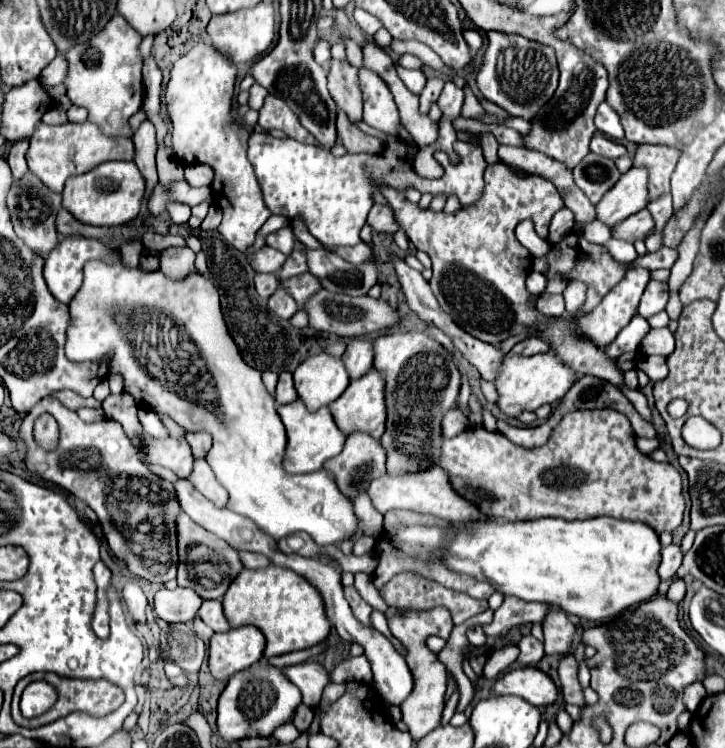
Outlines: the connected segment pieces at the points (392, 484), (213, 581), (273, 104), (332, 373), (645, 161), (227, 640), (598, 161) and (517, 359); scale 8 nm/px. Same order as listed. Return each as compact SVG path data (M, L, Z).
M438 465L432 467L432 471L422 471L420 475L404 475L404 477L384 475L380 479L374 479L374 483L370 483L368 495L372 499L372 505L380 513L386 513L390 509L406 509L406 511L414 511L414 513L430 513L434 517L446 519L446 521L456 523L456 525L460 525L460 523L466 525L466 523L472 523L472 521L490 519L476 505L472 505L470 501L466 501L464 497L460 497L452 489L446 471L440 469Z
M182 513L176 523L178 523L178 555L180 555L178 587L192 587L202 599L222 599L230 583L244 569L238 551L232 549L214 533L194 523L186 513Z
M268 95L264 99L264 105L260 107L258 125L262 129L266 129L266 131L280 129L280 131L284 131L288 137L292 137L296 141L314 145L314 137L300 125L300 121L296 119L296 113L288 111L288 105L276 95Z
M328 353L308 357L294 371L294 387L298 399L304 401L308 411L318 411L320 407L336 401L348 383L350 377L344 363Z
M640 145L634 157L636 167L648 171L648 192L651 199L670 193L670 175L676 167L680 151L668 145Z
M246 625L216 633L208 647L208 667L214 679L230 679L234 673L248 669L262 659L266 639L258 627Z
M588 153L576 167L574 167L574 181L576 185L588 195L592 203L598 203L602 195L614 187L620 179L620 171L616 169L612 159L602 155Z
M538 353L532 357L522 355L504 355L502 365L496 375L496 391L498 391L498 409L508 417L518 417L522 411L536 411L544 403L560 401L566 391L572 387L574 371L562 365L562 361L552 353Z

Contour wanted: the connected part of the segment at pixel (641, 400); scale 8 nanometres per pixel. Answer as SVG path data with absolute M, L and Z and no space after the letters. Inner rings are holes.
M627 386L619 387L621 392L632 402L636 411L640 415L644 415L644 419L650 421L650 409L648 409L648 401L639 389L631 389Z

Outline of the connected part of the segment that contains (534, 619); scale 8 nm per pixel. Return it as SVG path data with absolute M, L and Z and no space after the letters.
M504 595L502 605L494 611L494 621L484 625L484 633L488 637L496 637L500 633L508 633L508 629L524 623L540 623L542 617L548 613L546 603L526 603L518 597Z

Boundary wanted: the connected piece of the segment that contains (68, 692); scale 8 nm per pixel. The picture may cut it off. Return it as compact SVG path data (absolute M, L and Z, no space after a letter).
M38 673L34 677L34 681L40 681L40 679L46 681L46 683L50 683L56 689L58 699L56 699L56 703L46 713L38 715L38 717L32 717L32 719L22 717L20 709L12 709L14 721L18 725L22 725L22 727L30 727L30 729L32 727L42 727L42 725L48 725L48 723L52 723L52 721L56 721L56 719L60 719L60 717L64 717L68 713L74 713L74 711L88 713L92 717L104 717L104 715L112 713L114 709L118 709L124 703L124 693L116 685L112 685L112 683L104 681L104 679L100 679L100 681L92 681L92 679L90 681L88 679L64 679L64 677L58 677L54 673Z

